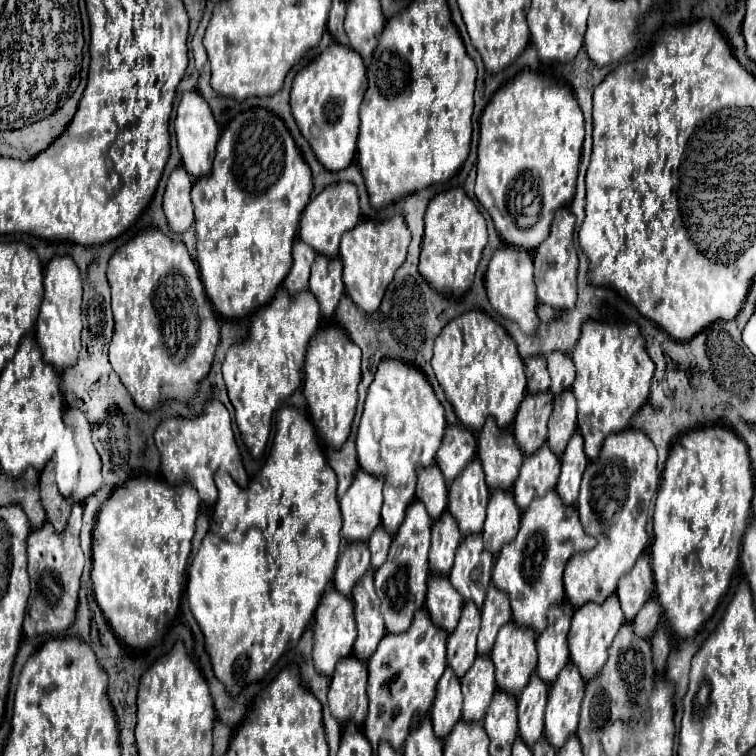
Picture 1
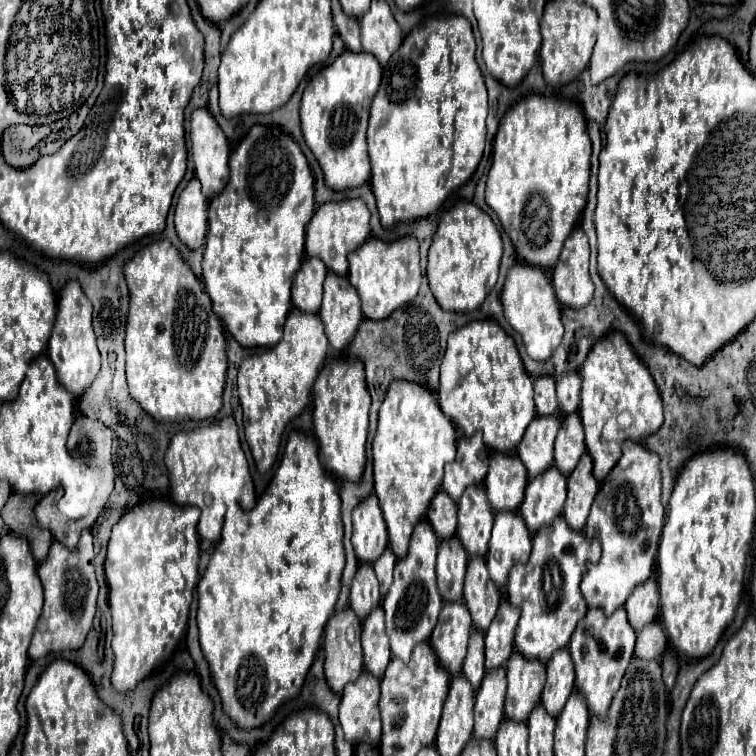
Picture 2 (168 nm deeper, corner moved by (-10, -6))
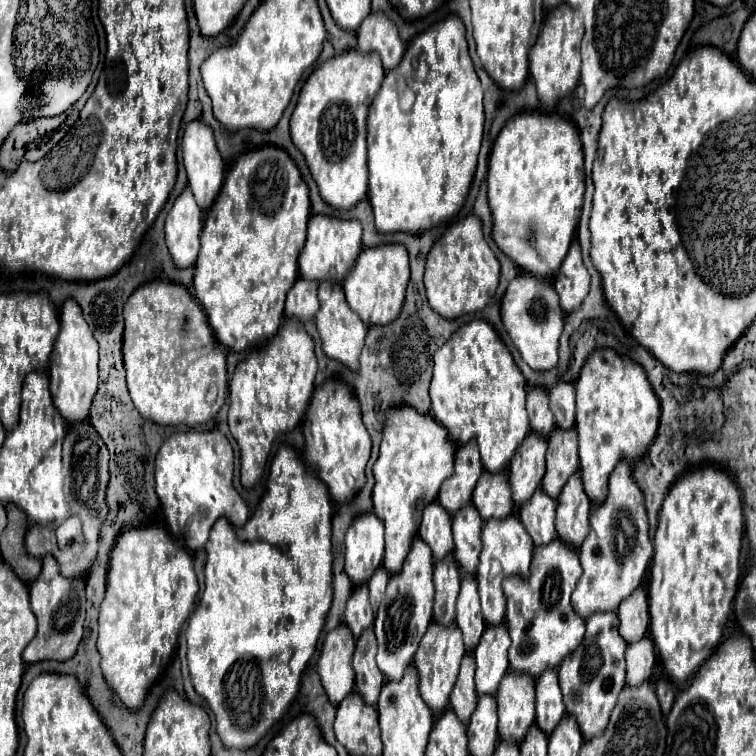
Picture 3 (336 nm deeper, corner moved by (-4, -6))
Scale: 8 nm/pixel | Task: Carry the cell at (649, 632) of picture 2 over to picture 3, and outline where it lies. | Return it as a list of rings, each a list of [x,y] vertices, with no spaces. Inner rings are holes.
[[[642,638],[630,644],[626,650],[626,684],[632,686],[644,684],[644,680],[652,676],[654,662],[656,662],[656,654],[650,638]]]

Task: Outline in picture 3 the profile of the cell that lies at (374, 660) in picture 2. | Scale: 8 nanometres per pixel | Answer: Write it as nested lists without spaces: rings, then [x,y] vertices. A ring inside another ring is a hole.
[[[368,628],[368,632],[358,638],[352,668],[356,672],[356,692],[364,696],[366,704],[378,706],[378,694],[384,684],[384,674],[376,668],[376,636],[372,628]]]

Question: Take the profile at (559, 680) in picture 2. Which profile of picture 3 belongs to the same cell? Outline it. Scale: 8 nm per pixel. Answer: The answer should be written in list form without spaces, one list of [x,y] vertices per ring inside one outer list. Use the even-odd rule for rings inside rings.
[[[548,668],[548,672],[542,672],[542,676],[536,680],[536,724],[540,724],[540,728],[550,734],[564,714],[566,712],[556,670]]]

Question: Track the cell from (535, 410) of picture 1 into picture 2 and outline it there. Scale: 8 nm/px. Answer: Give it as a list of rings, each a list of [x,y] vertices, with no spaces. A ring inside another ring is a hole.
[[[536,416],[528,426],[516,452],[526,464],[530,478],[554,464],[554,438],[558,428],[560,420],[556,416]]]

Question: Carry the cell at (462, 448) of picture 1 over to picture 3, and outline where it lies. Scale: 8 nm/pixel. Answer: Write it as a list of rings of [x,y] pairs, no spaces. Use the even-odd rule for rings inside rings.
[[[472,440],[466,446],[460,446],[454,458],[454,474],[448,480],[444,480],[438,494],[438,502],[450,514],[456,514],[464,504],[470,504],[472,488],[476,486],[476,480],[482,472],[484,466],[480,462],[476,442]]]

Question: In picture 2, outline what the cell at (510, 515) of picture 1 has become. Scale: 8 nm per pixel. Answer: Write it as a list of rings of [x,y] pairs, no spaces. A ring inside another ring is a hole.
[[[498,512],[492,528],[490,550],[486,556],[490,576],[498,586],[504,586],[512,564],[526,562],[530,556],[530,532],[522,524],[518,512]]]

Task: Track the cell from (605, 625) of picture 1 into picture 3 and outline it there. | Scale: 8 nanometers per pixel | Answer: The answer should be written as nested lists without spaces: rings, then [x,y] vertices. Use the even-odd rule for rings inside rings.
[[[596,612],[586,620],[586,634],[576,652],[566,656],[558,668],[566,710],[570,716],[576,718],[584,740],[600,736],[600,732],[604,732],[610,720],[610,712],[618,700],[618,694],[626,686],[624,682],[626,646],[628,644],[618,632],[616,612]]]

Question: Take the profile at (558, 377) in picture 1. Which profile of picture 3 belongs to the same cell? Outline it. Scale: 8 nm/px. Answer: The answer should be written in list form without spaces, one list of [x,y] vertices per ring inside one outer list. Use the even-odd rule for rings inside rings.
[[[560,382],[548,392],[558,428],[574,428],[574,394],[574,384],[570,382]]]

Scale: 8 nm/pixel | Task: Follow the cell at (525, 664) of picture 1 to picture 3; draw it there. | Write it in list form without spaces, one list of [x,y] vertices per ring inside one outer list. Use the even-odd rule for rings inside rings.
[[[508,672],[496,692],[498,702],[498,734],[500,740],[524,740],[524,732],[534,724],[534,680],[530,676],[514,676]]]

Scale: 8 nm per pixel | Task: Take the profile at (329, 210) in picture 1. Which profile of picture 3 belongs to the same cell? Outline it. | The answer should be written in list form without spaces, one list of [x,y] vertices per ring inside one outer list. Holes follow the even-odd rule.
[[[314,214],[308,222],[308,236],[306,244],[300,250],[300,276],[306,280],[332,280],[336,284],[346,280],[346,274],[356,264],[356,256],[362,252],[362,226],[356,220],[338,220],[324,214]]]

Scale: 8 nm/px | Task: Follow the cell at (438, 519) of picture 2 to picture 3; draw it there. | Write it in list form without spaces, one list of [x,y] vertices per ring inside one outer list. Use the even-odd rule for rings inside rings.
[[[432,502],[424,508],[418,536],[430,546],[434,560],[440,560],[440,556],[448,556],[448,552],[454,550],[450,514],[438,502]]]

